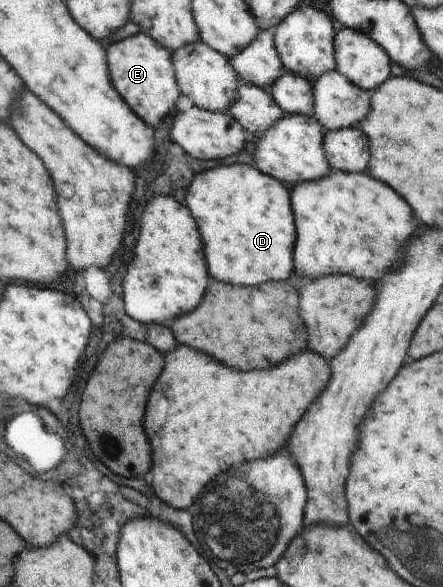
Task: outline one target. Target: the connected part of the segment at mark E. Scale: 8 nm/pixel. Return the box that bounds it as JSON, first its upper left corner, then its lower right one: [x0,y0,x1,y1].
[106,32,182,127]

